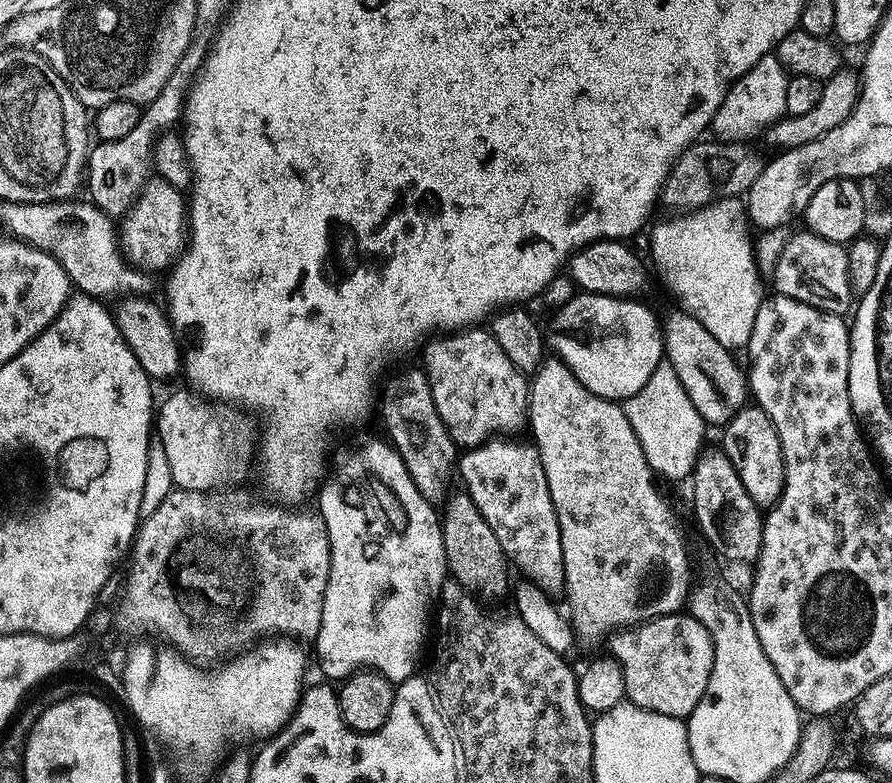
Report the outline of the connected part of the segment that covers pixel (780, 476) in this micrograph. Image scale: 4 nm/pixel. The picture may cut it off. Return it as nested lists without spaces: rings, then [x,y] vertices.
[[[746,406],[723,425],[722,432],[723,455],[728,457],[729,464],[736,465],[738,484],[746,493],[747,499],[758,506],[775,504],[784,491],[784,455],[780,449],[780,439],[774,422],[759,406]]]

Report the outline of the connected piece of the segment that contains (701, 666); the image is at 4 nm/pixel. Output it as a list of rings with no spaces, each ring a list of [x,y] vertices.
[[[691,614],[655,616],[635,630],[617,631],[611,640],[611,655],[623,667],[624,691],[631,703],[681,718],[687,718],[698,706],[712,669],[712,640]]]

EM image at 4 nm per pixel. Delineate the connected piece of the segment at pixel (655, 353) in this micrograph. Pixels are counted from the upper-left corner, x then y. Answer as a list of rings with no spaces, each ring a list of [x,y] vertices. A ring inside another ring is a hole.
[[[578,292],[566,310],[560,310],[550,322],[546,346],[563,361],[591,393],[617,402],[628,399],[646,384],[650,374],[663,357],[663,335],[659,319],[648,307],[632,298],[604,296],[600,293]]]

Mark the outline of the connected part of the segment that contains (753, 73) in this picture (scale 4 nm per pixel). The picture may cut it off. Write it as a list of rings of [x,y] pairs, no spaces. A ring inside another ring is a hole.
[[[774,54],[762,57],[746,74],[729,87],[720,109],[714,114],[710,132],[720,142],[748,142],[751,136],[763,133],[786,113],[786,86],[789,73]]]

